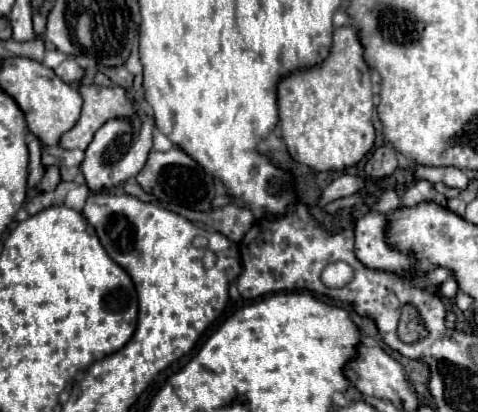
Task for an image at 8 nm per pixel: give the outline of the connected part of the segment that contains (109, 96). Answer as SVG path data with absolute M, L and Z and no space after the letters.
M79 85L79 95L83 97L83 109L77 125L63 133L59 147L63 149L87 149L95 131L109 119L133 115L125 89L121 87L99 87L99 85Z

